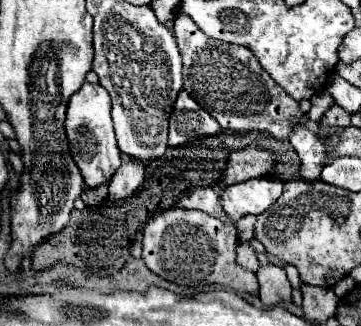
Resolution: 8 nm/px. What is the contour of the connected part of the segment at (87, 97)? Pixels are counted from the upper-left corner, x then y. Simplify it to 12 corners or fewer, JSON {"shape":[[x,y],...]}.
{"shape":[[85,82],[71,96],[73,160],[91,190],[121,166],[111,100]]}

